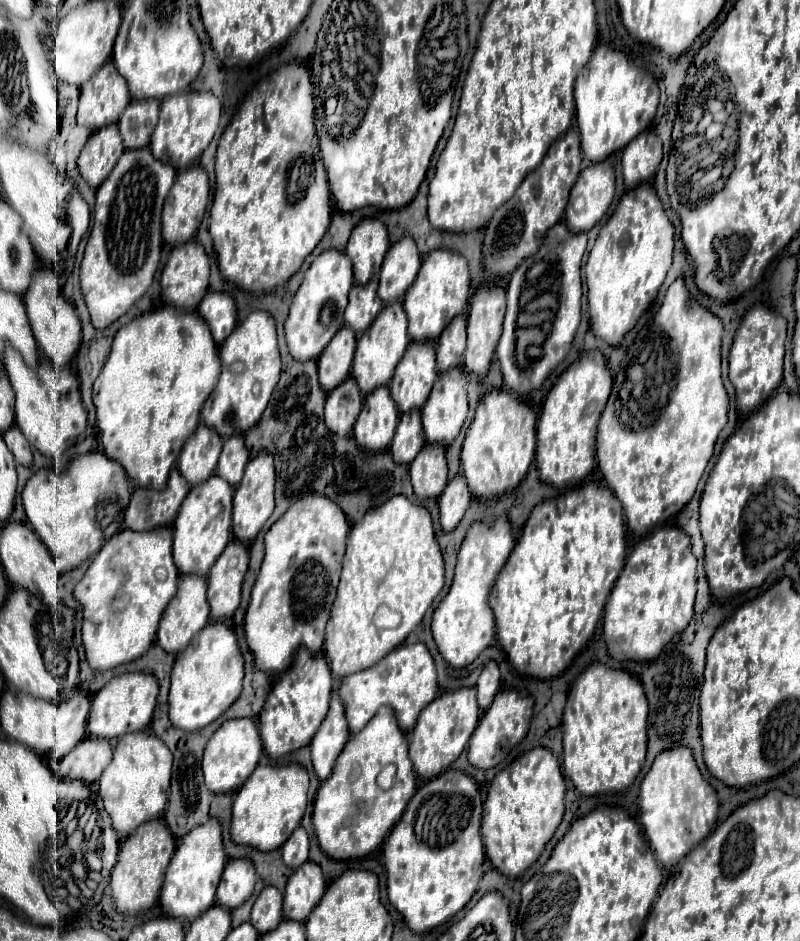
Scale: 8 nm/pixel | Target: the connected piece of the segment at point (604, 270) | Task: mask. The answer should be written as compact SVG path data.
M640 184L640 188L628 190L620 198L614 214L600 228L586 262L590 326L598 338L618 346L626 332L634 328L666 278L672 264L672 246L674 226L664 214L654 186Z

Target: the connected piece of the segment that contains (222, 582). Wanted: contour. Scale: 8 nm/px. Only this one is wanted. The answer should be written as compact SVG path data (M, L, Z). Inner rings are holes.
M230 540L222 556L208 572L208 602L214 620L232 618L240 604L242 580L248 570L248 546Z

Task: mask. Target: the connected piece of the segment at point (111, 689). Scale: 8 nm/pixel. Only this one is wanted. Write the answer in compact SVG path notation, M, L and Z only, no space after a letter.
M124 672L112 678L100 692L94 694L90 718L88 718L88 732L90 736L98 738L118 738L124 732L138 732L144 730L150 720L158 698L158 684L152 674L146 672Z

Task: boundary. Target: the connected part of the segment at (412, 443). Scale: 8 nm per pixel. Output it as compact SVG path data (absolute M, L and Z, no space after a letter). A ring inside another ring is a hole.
M420 410L406 412L404 416L400 416L396 434L390 444L392 458L398 464L408 466L410 460L416 458L416 454L420 452L424 442L426 440L424 440L424 432L422 432L422 424L420 424Z

